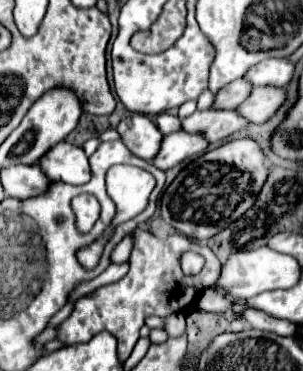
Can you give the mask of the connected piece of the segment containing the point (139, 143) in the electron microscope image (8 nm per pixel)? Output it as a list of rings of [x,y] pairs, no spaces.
[[[142,114],[128,116],[118,124],[116,130],[120,132],[122,142],[134,156],[146,162],[152,162],[154,156],[158,156],[162,134],[158,132],[156,124],[148,116]]]

